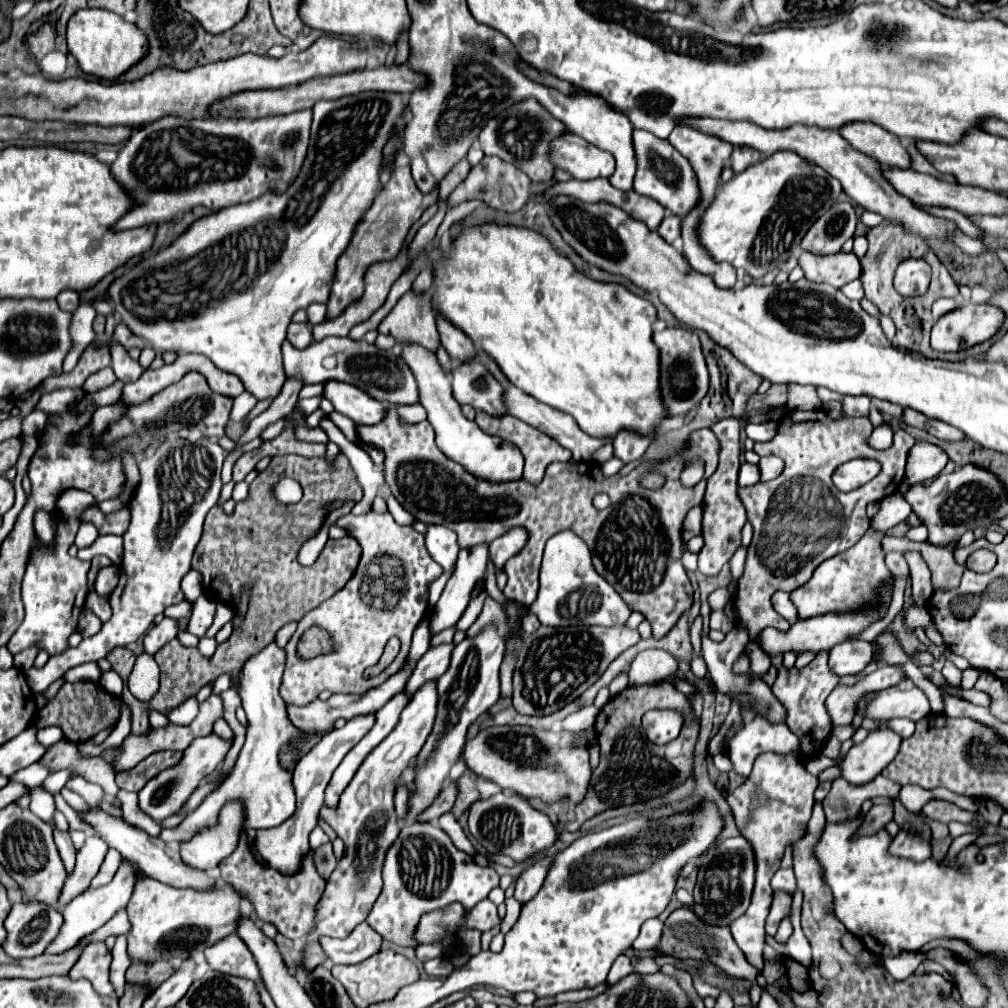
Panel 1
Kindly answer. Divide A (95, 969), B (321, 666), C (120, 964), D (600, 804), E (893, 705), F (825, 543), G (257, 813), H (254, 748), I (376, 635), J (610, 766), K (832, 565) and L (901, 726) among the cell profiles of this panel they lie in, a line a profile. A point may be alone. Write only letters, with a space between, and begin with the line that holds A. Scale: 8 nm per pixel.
A
B I
C
D J
E
F
G H
K
L

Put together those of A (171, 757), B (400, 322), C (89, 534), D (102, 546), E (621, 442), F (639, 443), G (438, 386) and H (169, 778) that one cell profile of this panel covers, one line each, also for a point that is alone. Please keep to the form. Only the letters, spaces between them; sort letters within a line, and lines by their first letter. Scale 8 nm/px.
A
B
C
D
E F
G
H

